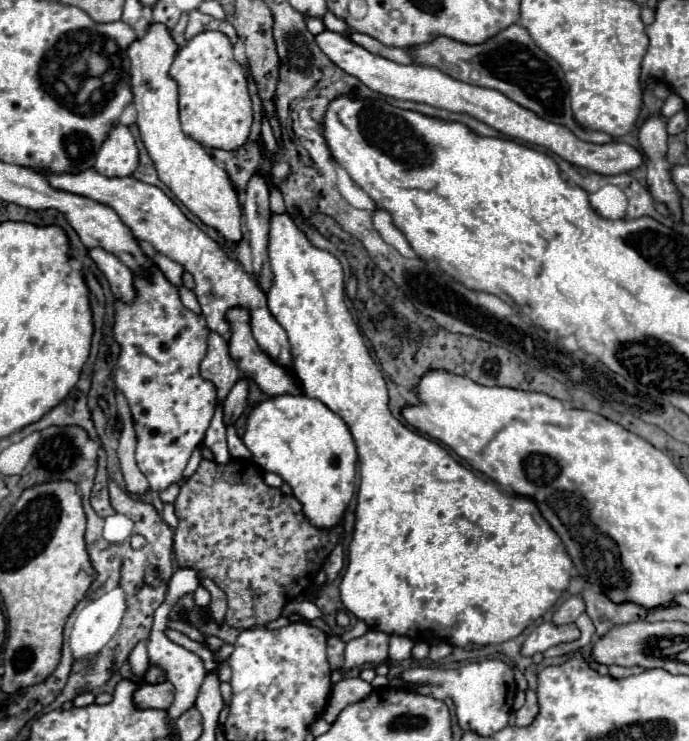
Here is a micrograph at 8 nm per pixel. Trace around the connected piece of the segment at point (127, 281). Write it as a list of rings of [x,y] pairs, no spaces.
[[[94,247],[94,249],[88,249],[88,257],[104,273],[116,299],[132,301],[132,297],[136,297],[136,291],[132,289],[132,271],[116,255],[104,251],[102,247]]]

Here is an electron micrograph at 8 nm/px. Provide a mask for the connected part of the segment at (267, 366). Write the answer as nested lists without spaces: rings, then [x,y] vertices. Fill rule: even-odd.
[[[232,307],[232,309],[228,309],[226,321],[230,323],[230,341],[228,341],[230,357],[236,359],[238,369],[246,377],[252,377],[252,381],[264,393],[268,393],[268,395],[284,395],[284,393],[298,395],[298,393],[302,393],[302,389],[294,385],[294,377],[286,369],[280,369],[280,365],[276,365],[274,361],[268,361],[268,355],[256,345],[256,339],[252,337],[252,329],[250,329],[250,313],[248,313],[248,309],[244,309],[244,307]]]

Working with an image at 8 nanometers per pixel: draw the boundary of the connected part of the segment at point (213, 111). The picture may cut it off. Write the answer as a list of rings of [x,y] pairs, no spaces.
[[[204,31],[190,39],[176,53],[170,77],[178,83],[180,123],[188,137],[204,147],[224,151],[234,151],[246,143],[252,125],[252,101],[246,71],[234,61],[232,43],[224,33]]]

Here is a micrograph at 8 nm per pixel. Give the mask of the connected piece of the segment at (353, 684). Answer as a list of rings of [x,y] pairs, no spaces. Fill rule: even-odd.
[[[340,679],[330,693],[328,705],[322,713],[322,719],[326,719],[328,723],[332,723],[336,719],[336,715],[340,713],[340,709],[344,709],[346,705],[354,703],[354,701],[362,701],[364,697],[368,697],[368,693],[372,691],[372,685],[362,681],[362,679]]]

